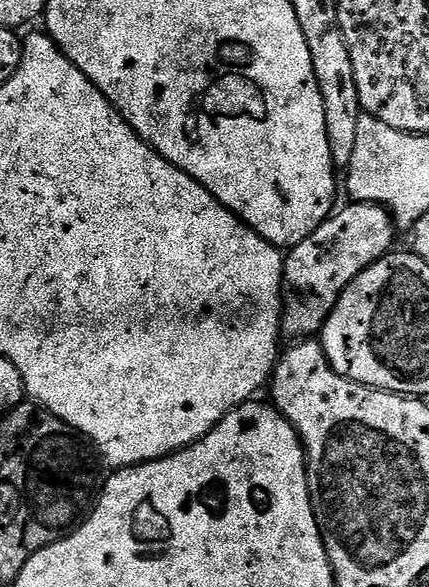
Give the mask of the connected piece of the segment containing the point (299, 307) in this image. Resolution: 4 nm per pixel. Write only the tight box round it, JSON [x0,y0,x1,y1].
[282,202,396,341]

